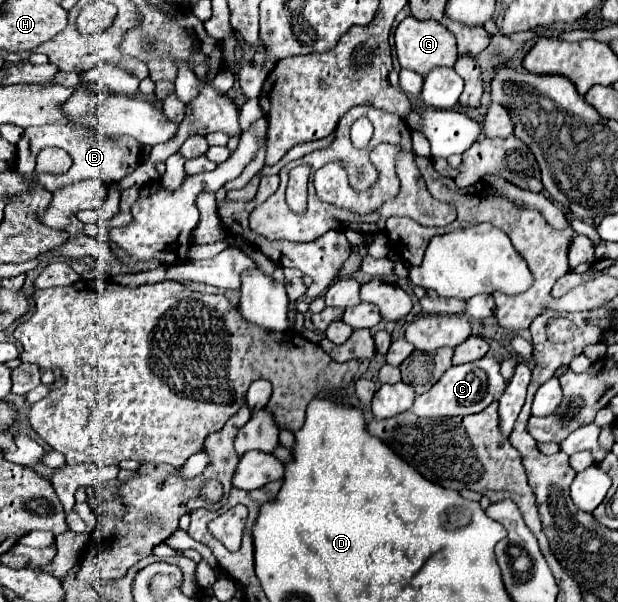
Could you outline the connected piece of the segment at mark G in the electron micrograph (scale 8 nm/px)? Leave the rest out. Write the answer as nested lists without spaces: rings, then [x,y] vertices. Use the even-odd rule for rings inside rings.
[[[413,16],[405,18],[397,30],[395,30],[395,50],[397,50],[397,58],[401,68],[409,68],[415,70],[419,74],[427,74],[431,68],[435,66],[453,66],[457,60],[457,44],[455,44],[455,36],[441,26],[439,22],[433,20],[417,20]]]

